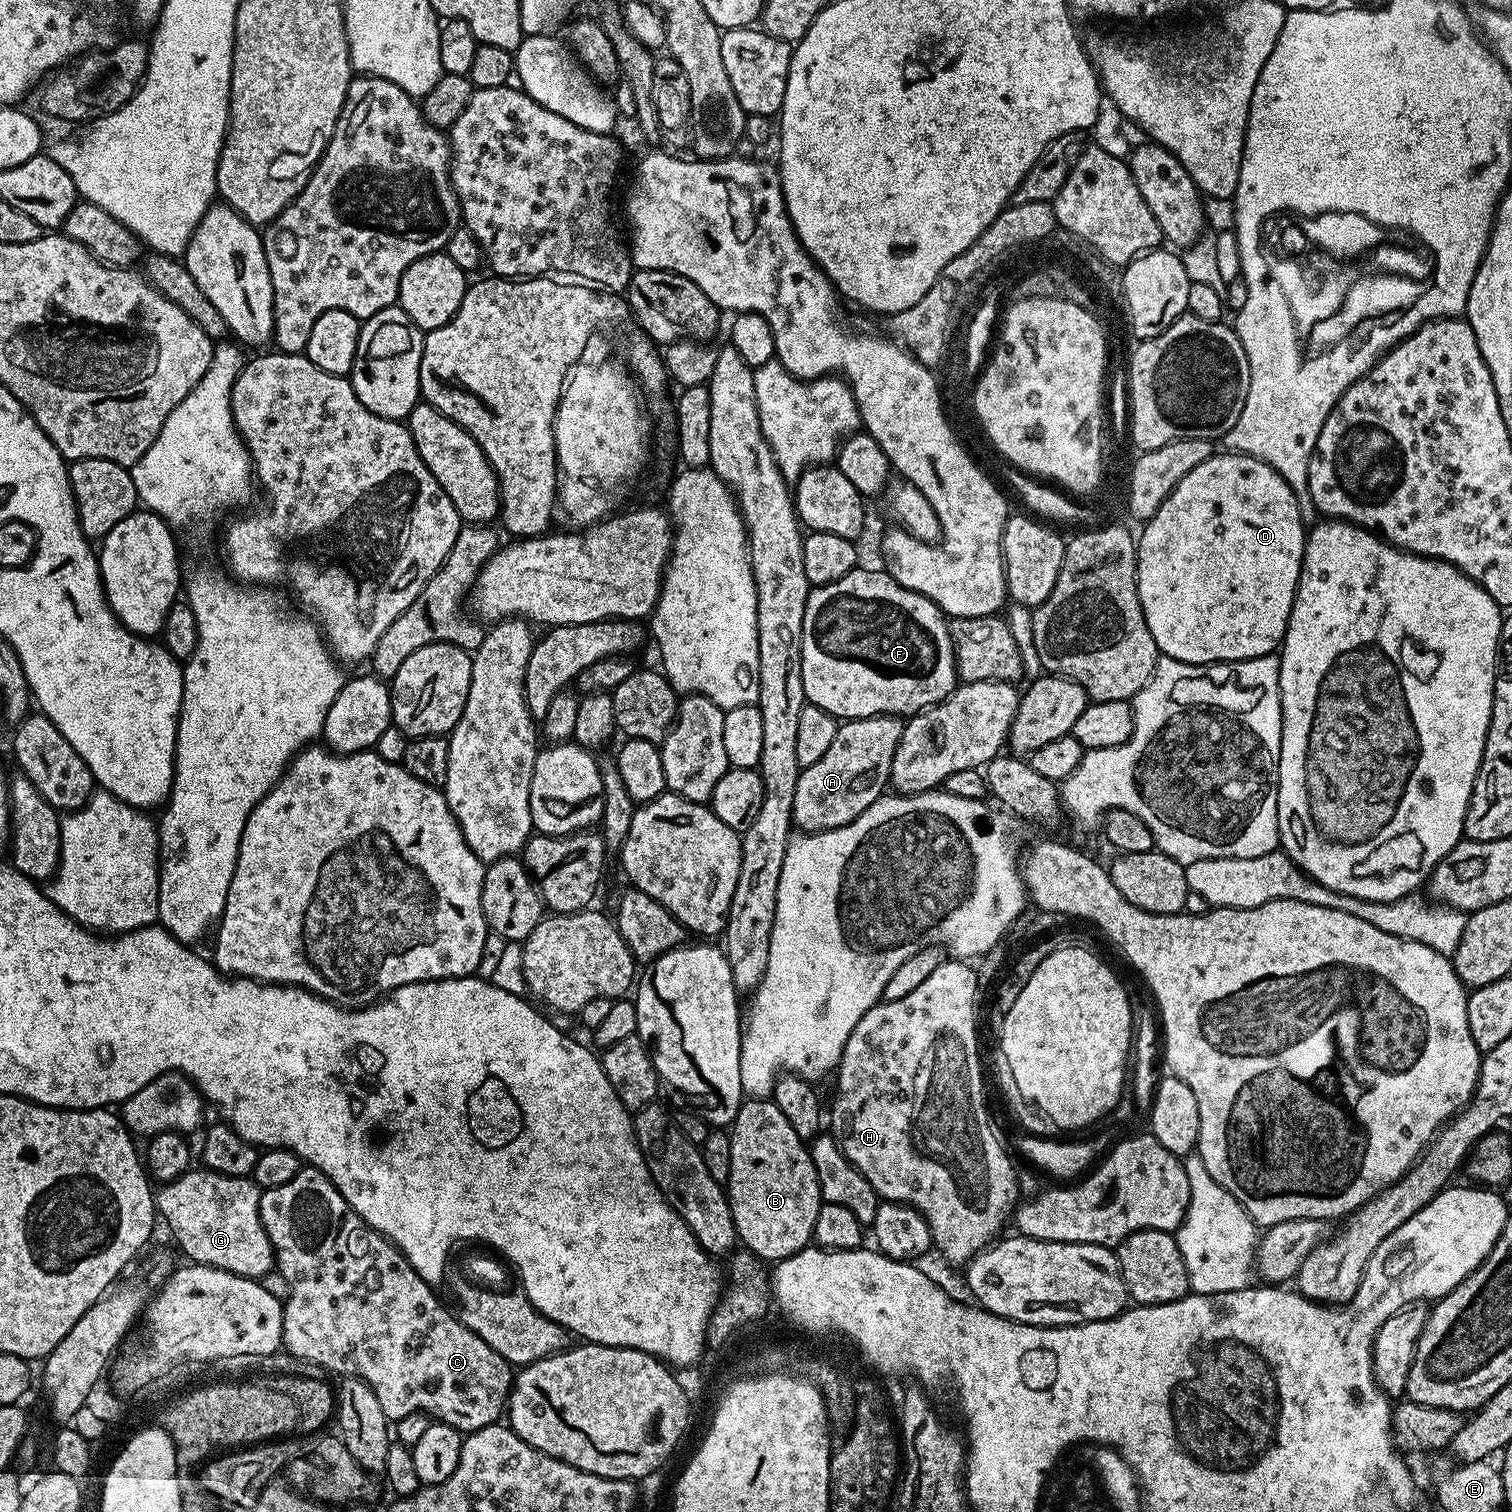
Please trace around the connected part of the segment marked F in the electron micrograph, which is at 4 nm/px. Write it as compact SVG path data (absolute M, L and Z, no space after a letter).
M857 566L850 574L838 578L838 582L830 582L813 587L808 594L806 602L806 618L802 618L802 686L804 687L804 698L807 703L826 710L831 716L845 720L861 720L871 716L898 716L911 718L918 712L930 708L934 704L940 704L958 686L956 675L956 646L952 642L949 621L940 611L933 600L918 594L914 590L906 590L894 582L887 572L877 570L871 572L868 568Z

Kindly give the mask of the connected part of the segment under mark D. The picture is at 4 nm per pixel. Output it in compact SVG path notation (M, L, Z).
M1213 454L1202 466L1194 466L1173 492L1165 498L1157 513L1143 525L1144 533L1136 540L1136 585L1138 598L1142 602L1142 614L1146 614L1146 626L1154 634L1156 647L1163 655L1181 660L1193 666L1215 666L1233 660L1256 660L1259 656L1273 655L1283 645L1300 581L1300 567L1304 557L1306 525L1298 510L1296 495L1290 486L1265 460L1239 454Z

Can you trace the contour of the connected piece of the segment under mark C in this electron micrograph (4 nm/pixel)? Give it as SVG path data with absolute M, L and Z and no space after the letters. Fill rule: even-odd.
M304 1166L301 1167L298 1174L294 1174L294 1178L290 1178L290 1182L286 1182L286 1186L263 1189L260 1194L260 1217L262 1218L262 1226L272 1243L275 1263L282 1269L283 1275L293 1281L308 1280L312 1276L312 1297L305 1302L304 1308L288 1306L284 1309L284 1338L282 1344L291 1356L297 1356L306 1362L318 1362L322 1366L326 1366L326 1370L330 1374L336 1375L337 1372L337 1377L340 1378L358 1376L365 1380L370 1386L370 1390L374 1390L374 1394L378 1394L378 1403L382 1405L382 1410L387 1414L389 1421L392 1422L415 1412L423 1412L425 1416L433 1421L448 1424L452 1428L457 1428L461 1434L467 1434L497 1423L505 1415L514 1379L513 1365L507 1364L502 1358L502 1354L490 1350L490 1346L486 1346L486 1342L482 1342L482 1338L478 1338L478 1334L474 1334L474 1330L470 1330L466 1325L461 1324L449 1309L448 1313L440 1305L439 1298L432 1293L435 1292L433 1285L425 1282L412 1269L410 1262L396 1249L394 1244L384 1239L380 1233L372 1231L364 1223L364 1219L349 1206L346 1198L342 1198L342 1194L332 1185L330 1178L326 1178L326 1174L322 1174L314 1167Z

